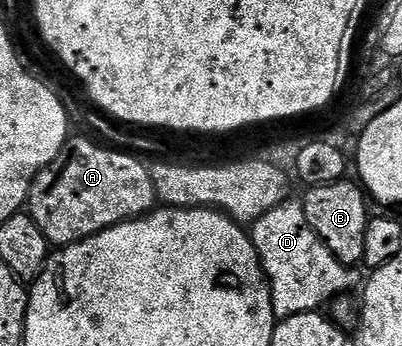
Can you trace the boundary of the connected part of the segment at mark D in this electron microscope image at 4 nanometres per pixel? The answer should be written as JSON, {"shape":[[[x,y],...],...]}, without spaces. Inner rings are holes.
{"shape":[[[288,197],[281,205],[269,209],[265,217],[250,224],[249,234],[259,254],[263,275],[271,290],[271,304],[276,320],[288,319],[297,313],[319,311],[323,306],[358,288],[359,271],[345,266],[317,237],[305,217],[298,198]]]}

